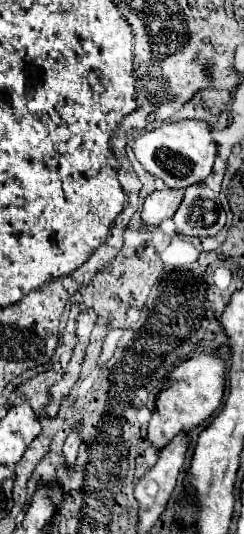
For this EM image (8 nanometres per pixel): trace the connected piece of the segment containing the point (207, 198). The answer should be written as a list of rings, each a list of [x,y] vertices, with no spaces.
[[[222,160],[214,162],[212,176],[204,182],[186,188],[184,200],[174,214],[178,232],[188,236],[216,236],[226,222],[226,212],[220,206],[220,184],[226,164]]]

